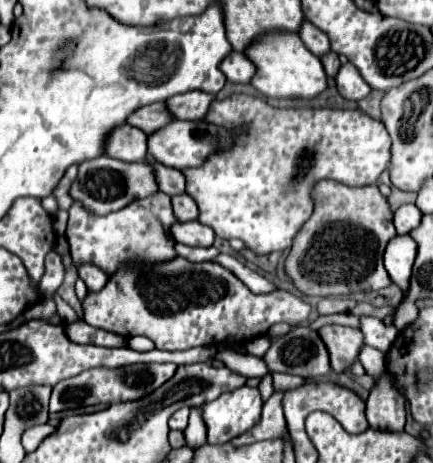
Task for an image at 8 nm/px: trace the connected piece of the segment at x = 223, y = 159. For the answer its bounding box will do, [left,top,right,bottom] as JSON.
[185,95,391,255]

